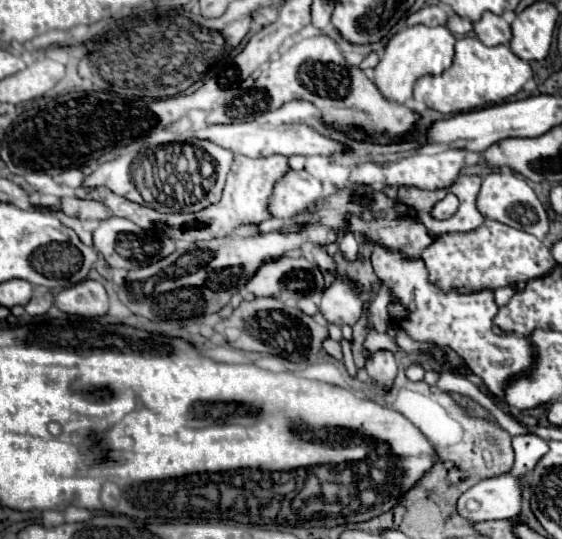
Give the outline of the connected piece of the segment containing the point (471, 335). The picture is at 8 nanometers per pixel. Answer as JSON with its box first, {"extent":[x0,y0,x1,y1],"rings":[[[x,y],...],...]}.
{"extent":[371,243,535,397],"rings":[[[377,243],[371,245],[371,263],[377,277],[391,289],[391,301],[399,303],[409,313],[405,319],[399,319],[397,325],[419,325],[419,335],[431,335],[431,345],[457,351],[457,355],[465,359],[471,371],[481,377],[495,395],[501,397],[509,379],[519,373],[527,373],[533,367],[535,349],[529,339],[499,337],[493,333],[493,317],[499,311],[493,289],[473,293],[459,293],[457,289],[451,289],[445,293],[437,285],[429,283],[429,273],[421,259],[409,257],[401,251],[391,251]]]}

